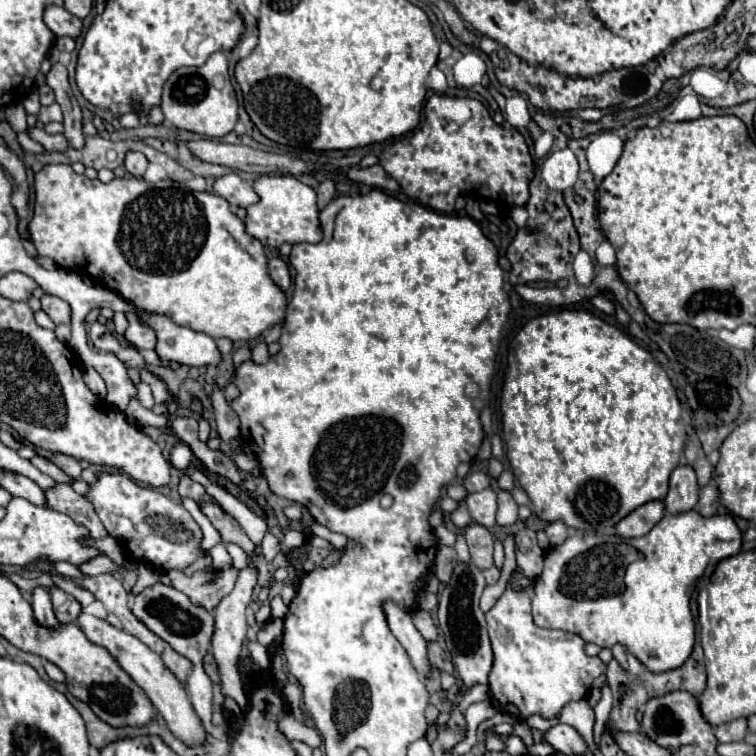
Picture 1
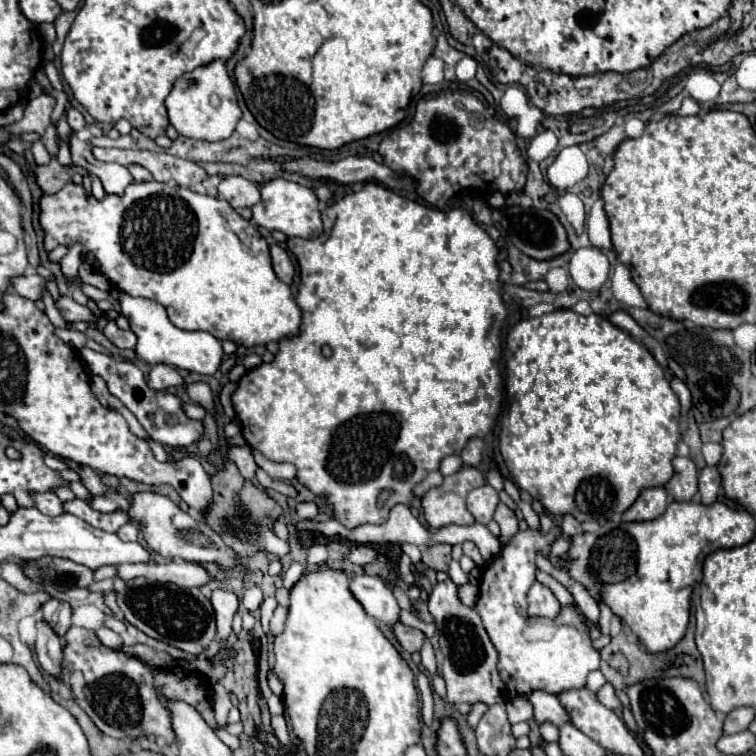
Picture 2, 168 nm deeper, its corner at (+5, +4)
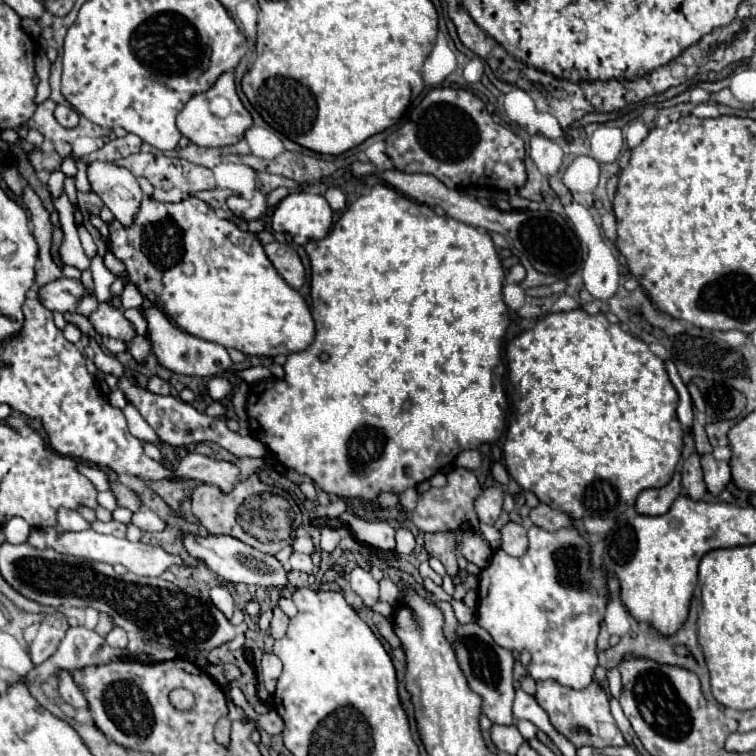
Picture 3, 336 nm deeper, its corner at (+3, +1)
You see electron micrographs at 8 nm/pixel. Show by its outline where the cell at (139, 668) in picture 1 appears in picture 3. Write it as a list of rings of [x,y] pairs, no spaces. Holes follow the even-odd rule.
[[[114,627],[107,635],[106,641],[110,646],[119,649],[124,649],[128,645],[126,633],[120,627]]]

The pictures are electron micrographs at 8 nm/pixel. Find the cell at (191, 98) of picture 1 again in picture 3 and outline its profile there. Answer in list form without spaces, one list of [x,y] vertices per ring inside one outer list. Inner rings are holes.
[[[225,71],[223,75],[219,75],[219,79],[213,83],[213,87],[209,87],[207,91],[191,97],[177,115],[177,129],[181,131],[181,135],[185,135],[191,143],[201,145],[201,147],[235,145],[237,141],[243,139],[243,133],[251,127],[251,123],[253,123],[253,119],[251,119],[249,111],[243,107],[239,95],[237,95],[235,81],[233,81],[233,71]],[[215,97],[225,97],[231,103],[231,113],[227,117],[217,117],[217,115],[211,113],[211,101]]]

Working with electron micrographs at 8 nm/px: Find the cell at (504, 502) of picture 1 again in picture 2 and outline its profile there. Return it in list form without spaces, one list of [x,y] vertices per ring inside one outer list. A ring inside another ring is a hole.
[[[499,504],[497,510],[495,510],[495,522],[499,524],[501,528],[501,534],[499,534],[499,540],[501,544],[509,542],[513,538],[513,534],[517,534],[517,518],[513,514],[513,510],[509,510],[505,504]]]

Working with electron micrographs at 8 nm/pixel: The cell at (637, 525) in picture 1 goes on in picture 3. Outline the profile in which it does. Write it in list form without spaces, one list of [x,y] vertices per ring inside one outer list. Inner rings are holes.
[[[675,473],[675,477],[671,479],[671,483],[667,483],[661,489],[645,489],[637,495],[635,501],[635,509],[639,515],[665,515],[671,507],[671,503],[679,497],[681,493],[681,483],[679,483],[679,473]]]

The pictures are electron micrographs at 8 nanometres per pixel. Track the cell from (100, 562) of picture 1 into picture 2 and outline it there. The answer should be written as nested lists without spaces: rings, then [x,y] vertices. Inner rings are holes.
[[[177,560],[177,562],[169,562],[169,564],[119,564],[117,566],[117,576],[123,578],[123,580],[131,580],[135,576],[145,576],[153,582],[173,582],[177,586],[185,586],[185,588],[191,588],[191,586],[203,586],[209,576],[207,572],[193,564],[193,562],[183,562],[183,560]]]

